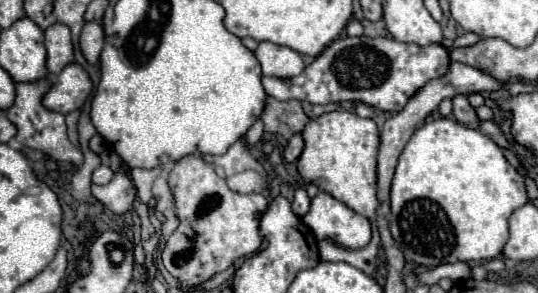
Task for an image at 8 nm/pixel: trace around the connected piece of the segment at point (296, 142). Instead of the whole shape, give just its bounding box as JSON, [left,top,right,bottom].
[284,135,304,163]

